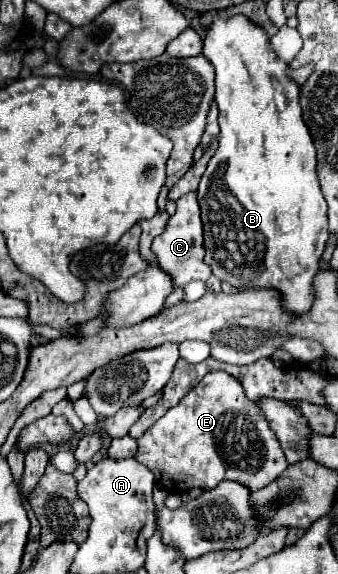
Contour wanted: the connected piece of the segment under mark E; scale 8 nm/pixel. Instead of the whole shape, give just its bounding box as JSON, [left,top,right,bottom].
[135,372,289,492]

